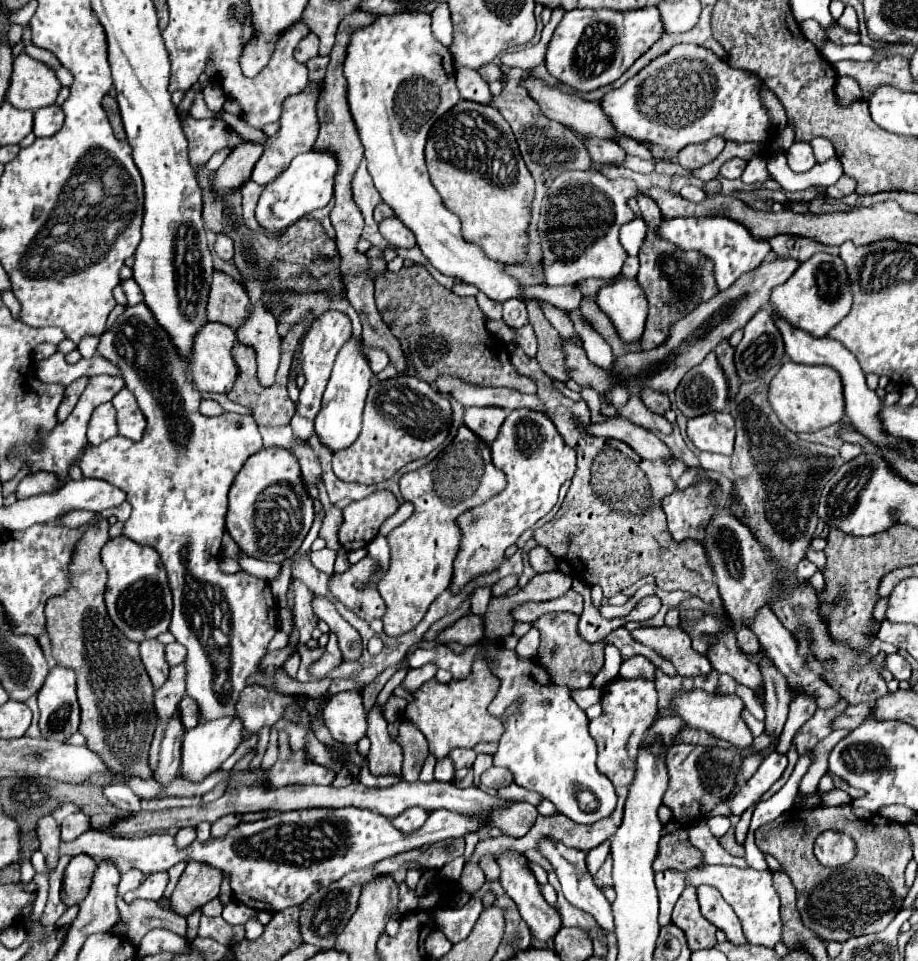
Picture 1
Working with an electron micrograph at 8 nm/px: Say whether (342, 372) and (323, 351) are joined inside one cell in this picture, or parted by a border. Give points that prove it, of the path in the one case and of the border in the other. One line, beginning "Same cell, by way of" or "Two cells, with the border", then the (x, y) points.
Two cells, with the border (314, 421), (318, 411), (321, 411), (322, 395), (324, 394), (326, 383), (329, 381), (337, 354), (345, 345), (345, 342), (352, 337)

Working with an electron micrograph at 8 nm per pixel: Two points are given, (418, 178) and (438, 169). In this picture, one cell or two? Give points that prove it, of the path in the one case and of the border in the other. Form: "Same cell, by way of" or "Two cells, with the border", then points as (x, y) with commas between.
Two cells, with the border (443, 115), (433, 124), (432, 130), (429, 132), (424, 149), (424, 157), (431, 182), (439, 196), (441, 196), (445, 208), (456, 214), (460, 220)

